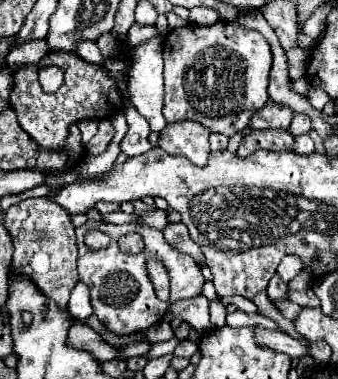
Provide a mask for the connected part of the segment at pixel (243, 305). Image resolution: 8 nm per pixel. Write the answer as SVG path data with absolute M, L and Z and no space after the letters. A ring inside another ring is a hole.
M227 296L222 297L220 301L227 306L228 303L234 303L240 311L244 311L244 313L258 313L256 311L256 305L250 301L250 299L244 299L242 296Z

